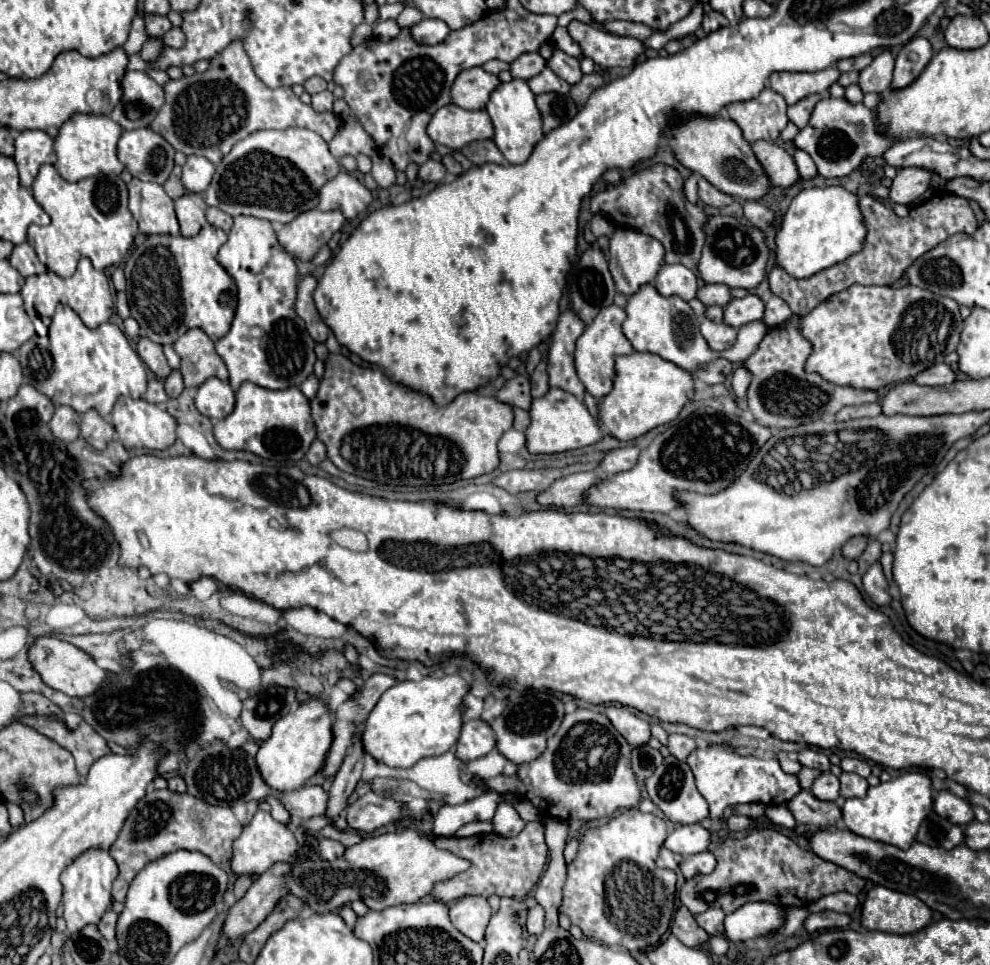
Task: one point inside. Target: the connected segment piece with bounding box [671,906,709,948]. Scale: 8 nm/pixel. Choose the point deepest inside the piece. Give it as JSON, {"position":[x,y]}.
{"position":[683,926]}

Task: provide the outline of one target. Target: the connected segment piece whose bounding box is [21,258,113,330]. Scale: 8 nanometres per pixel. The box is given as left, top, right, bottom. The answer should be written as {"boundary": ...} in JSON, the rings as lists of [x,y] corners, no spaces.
{"boundary":[[[89,258],[79,260],[77,272],[71,278],[63,279],[51,271],[39,276],[29,276],[21,290],[21,296],[23,296],[25,311],[30,317],[34,317],[37,313],[39,318],[51,318],[58,304],[68,305],[79,314],[83,324],[91,330],[107,322],[113,314],[113,297],[109,278],[101,270],[95,270]]]}

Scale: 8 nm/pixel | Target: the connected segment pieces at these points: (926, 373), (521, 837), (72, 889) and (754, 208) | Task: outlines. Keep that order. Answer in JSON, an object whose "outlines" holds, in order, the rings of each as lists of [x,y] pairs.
{"outlines":[[[[937,364],[931,366],[929,370],[923,370],[913,378],[919,386],[943,386],[943,384],[953,384],[957,380],[957,374],[947,366],[947,364]]],[[[539,820],[527,822],[525,830],[513,838],[505,838],[499,834],[479,834],[471,838],[437,838],[437,846],[451,850],[461,858],[471,860],[471,868],[449,882],[441,882],[433,888],[433,898],[441,902],[451,902],[463,898],[467,894],[477,894],[489,898],[491,894],[509,896],[515,900],[523,900],[537,880],[543,874],[547,862],[547,846],[543,838],[543,824]]],[[[89,848],[81,856],[73,860],[61,874],[63,884],[63,918],[67,922],[69,932],[77,932],[87,924],[97,924],[101,914],[111,906],[111,884],[117,878],[119,870],[115,860],[111,858],[109,850],[103,848]]],[[[743,202],[743,214],[745,218],[757,226],[757,228],[769,228],[775,220],[775,212],[767,206],[763,206],[761,202]]]]}

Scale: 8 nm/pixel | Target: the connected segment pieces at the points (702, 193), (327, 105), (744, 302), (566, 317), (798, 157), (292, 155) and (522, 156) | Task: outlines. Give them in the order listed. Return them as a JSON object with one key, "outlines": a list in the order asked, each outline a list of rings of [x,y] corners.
{"outlines":[[[[699,178],[699,198],[703,204],[707,206],[715,206],[715,208],[723,208],[733,204],[733,198],[729,194],[719,192],[713,184],[709,184],[705,178]]],[[[325,90],[325,92],[319,92],[319,94],[315,94],[313,96],[313,102],[311,102],[311,106],[313,106],[313,110],[317,110],[317,112],[327,112],[327,110],[333,110],[333,94],[329,92],[329,90]]],[[[747,294],[745,298],[733,298],[729,306],[725,306],[725,324],[733,328],[741,328],[749,322],[763,320],[765,304],[759,296]]],[[[573,310],[561,312],[557,328],[551,336],[549,362],[547,362],[549,386],[569,390],[571,394],[577,394],[577,398],[583,398],[585,386],[575,372],[573,352],[575,352],[575,342],[583,334],[583,330],[585,330],[585,324],[577,318]]],[[[795,148],[795,154],[793,154],[795,162],[797,162],[797,168],[799,168],[799,174],[801,178],[813,178],[817,176],[817,168],[815,168],[815,162],[811,160],[811,156],[805,152],[805,150],[799,150]]],[[[261,130],[237,142],[221,160],[205,190],[205,202],[231,216],[249,214],[287,224],[301,212],[315,208],[319,204],[319,190],[339,172],[339,160],[329,152],[327,142],[313,130]]],[[[511,80],[507,84],[499,84],[489,98],[487,112],[489,112],[493,126],[495,126],[493,140],[499,146],[499,150],[503,152],[503,156],[511,164],[523,164],[531,156],[535,144],[543,138],[541,114],[535,106],[535,94],[527,86],[527,82],[525,80]]]]}

